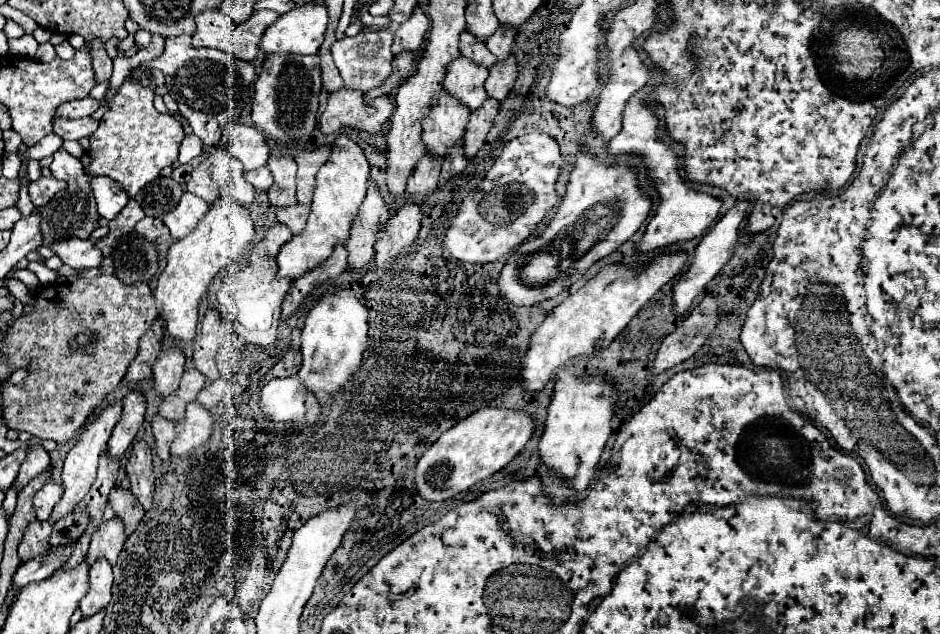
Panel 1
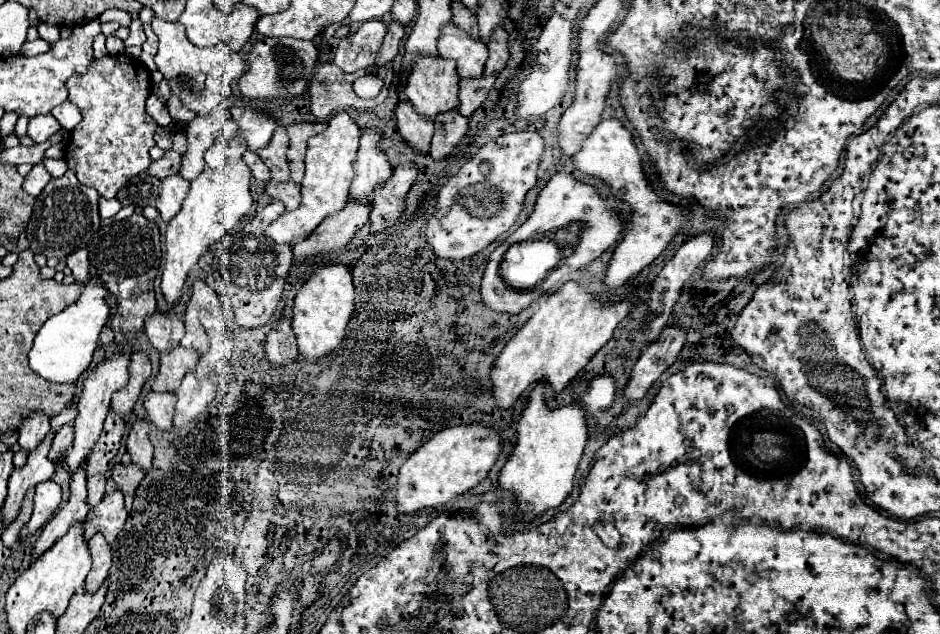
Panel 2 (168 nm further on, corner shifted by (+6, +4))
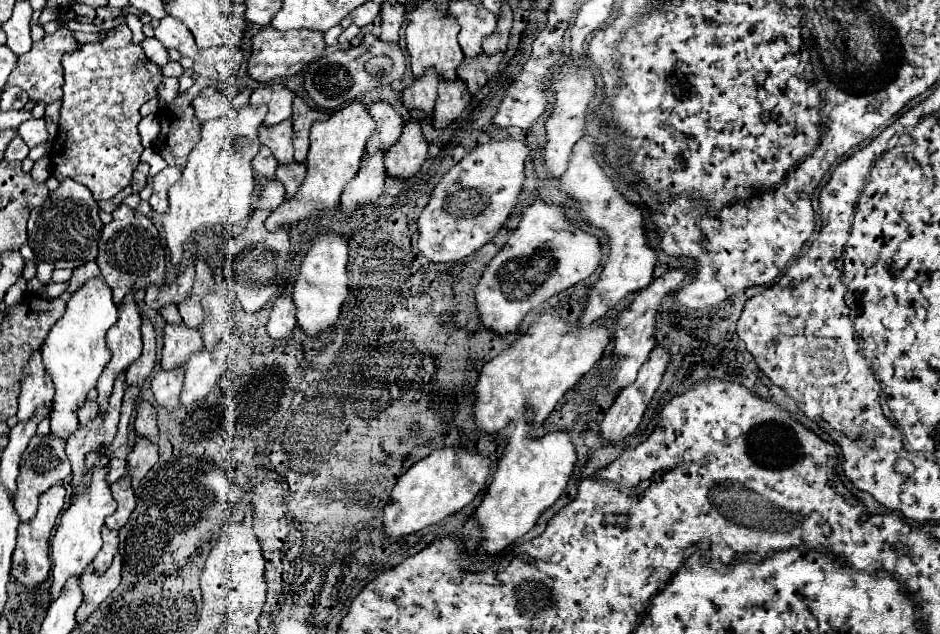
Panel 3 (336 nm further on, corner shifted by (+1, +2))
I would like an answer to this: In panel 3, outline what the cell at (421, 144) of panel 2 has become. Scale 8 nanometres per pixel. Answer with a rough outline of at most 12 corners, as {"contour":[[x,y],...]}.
{"contour":[[425,72],[403,90],[407,110],[433,114],[437,74]]}

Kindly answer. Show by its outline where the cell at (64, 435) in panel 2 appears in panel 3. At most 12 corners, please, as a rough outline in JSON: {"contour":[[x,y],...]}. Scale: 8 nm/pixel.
{"contour":[[85,400],[77,418],[87,424],[97,412],[97,400]]}

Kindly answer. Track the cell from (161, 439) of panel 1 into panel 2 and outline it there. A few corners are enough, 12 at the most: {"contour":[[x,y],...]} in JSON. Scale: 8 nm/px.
{"contour":[[150,392],[146,414],[158,430],[172,428],[176,396]]}

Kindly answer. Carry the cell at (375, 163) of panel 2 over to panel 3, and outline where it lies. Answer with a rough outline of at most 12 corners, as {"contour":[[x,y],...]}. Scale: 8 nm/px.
{"contour":[[389,102],[369,106],[377,126],[367,150],[387,150],[401,136],[403,116]]}

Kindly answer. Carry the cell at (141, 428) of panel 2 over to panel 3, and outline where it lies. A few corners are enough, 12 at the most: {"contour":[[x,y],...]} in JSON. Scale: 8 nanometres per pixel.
{"contour":[[145,400],[137,404],[139,436],[157,434],[157,410]]}

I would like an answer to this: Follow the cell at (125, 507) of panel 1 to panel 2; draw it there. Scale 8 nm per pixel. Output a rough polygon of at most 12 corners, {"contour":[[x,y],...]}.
{"contour":[[138,466],[112,468],[112,480],[124,494],[128,512],[144,478]]}

